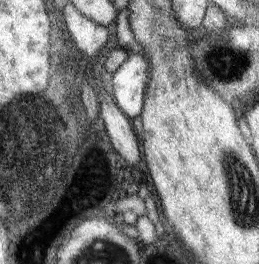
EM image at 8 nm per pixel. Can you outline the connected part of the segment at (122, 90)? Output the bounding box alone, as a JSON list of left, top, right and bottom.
[110,48,150,120]

